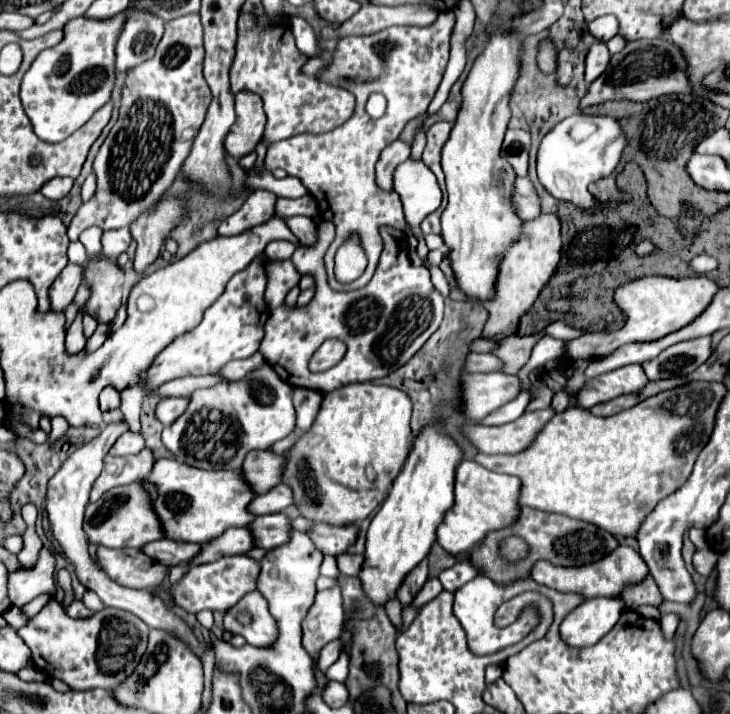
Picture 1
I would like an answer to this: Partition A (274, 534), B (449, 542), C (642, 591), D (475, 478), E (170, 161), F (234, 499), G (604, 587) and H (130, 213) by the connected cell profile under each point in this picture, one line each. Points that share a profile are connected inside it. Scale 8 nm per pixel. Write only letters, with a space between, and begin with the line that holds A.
A
B D
C
E H
F
G

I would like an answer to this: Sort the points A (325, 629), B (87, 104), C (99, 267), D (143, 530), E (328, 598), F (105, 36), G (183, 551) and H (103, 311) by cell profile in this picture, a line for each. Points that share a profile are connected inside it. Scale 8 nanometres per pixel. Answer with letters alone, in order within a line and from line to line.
A E
B F
C H
D
G

